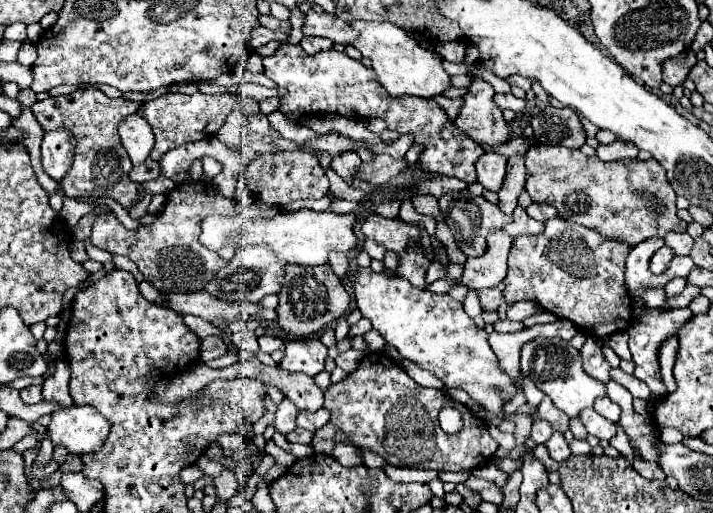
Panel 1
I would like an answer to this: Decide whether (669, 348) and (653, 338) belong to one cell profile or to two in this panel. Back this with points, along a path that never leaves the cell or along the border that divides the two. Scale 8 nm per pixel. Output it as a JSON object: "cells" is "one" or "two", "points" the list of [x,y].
{"cells":"two","points":[[668,394],[667,387],[662,382],[662,377],[660,374],[660,348],[665,341],[671,340],[673,337],[678,338]]}

